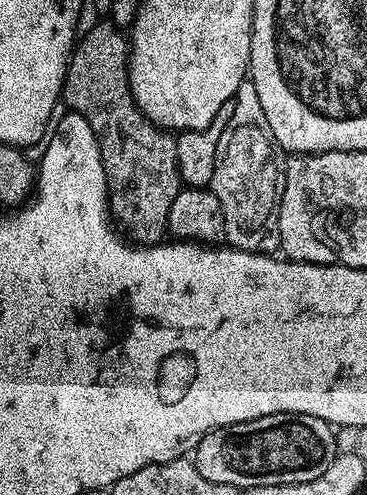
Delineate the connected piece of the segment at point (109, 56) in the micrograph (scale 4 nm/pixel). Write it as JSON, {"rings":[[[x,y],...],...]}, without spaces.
{"rings":[[[110,21],[93,24],[84,35],[82,32],[78,36],[71,57],[67,61],[61,99],[70,110],[76,111],[78,115],[85,117],[85,121],[89,121],[89,129],[93,129],[93,137],[97,137],[99,156],[107,182],[107,205],[118,230],[132,244],[154,247],[156,243],[164,242],[168,234],[169,209],[173,205],[173,197],[177,197],[181,190],[177,145],[172,132],[149,122],[136,105],[129,85],[128,54],[129,39],[120,28]]]}

